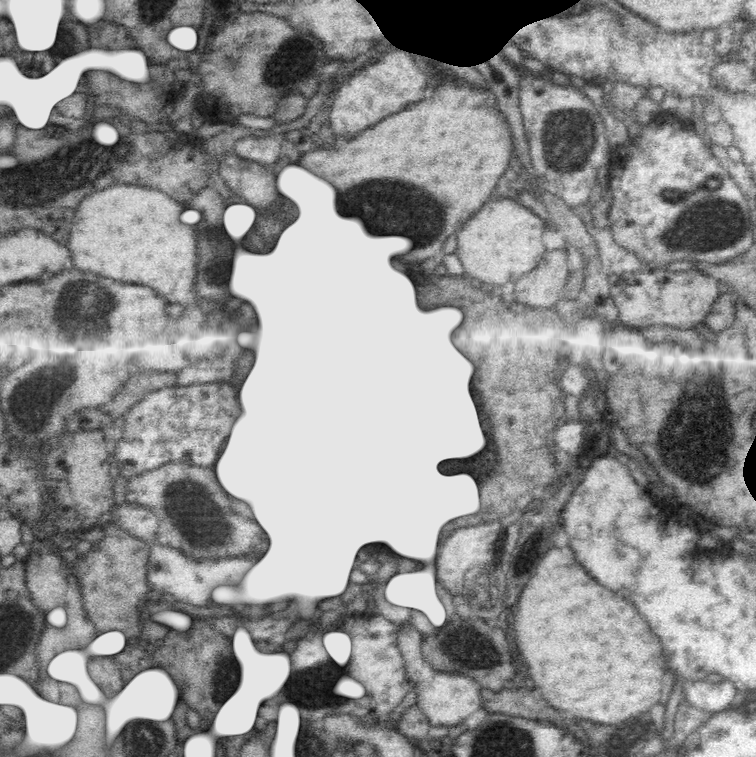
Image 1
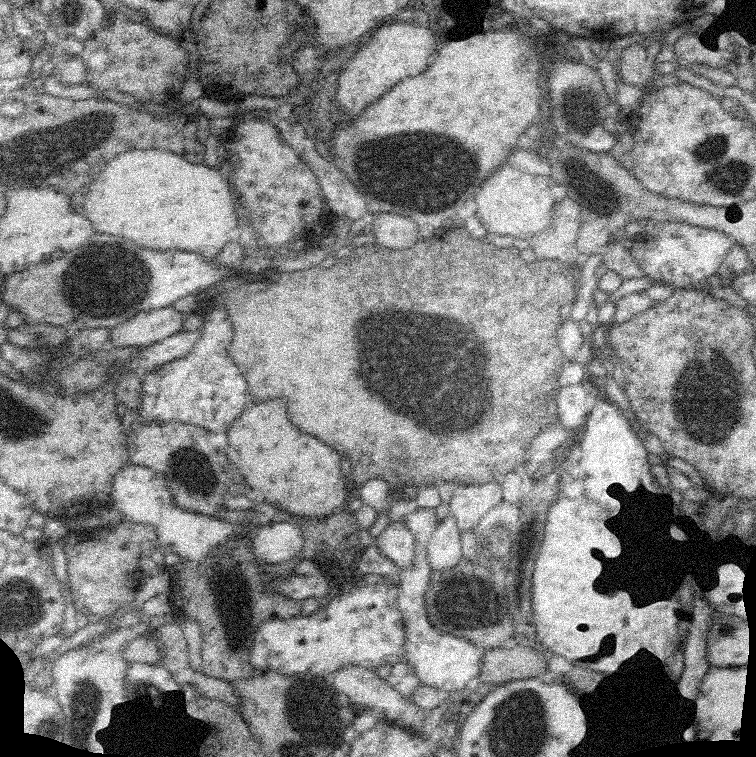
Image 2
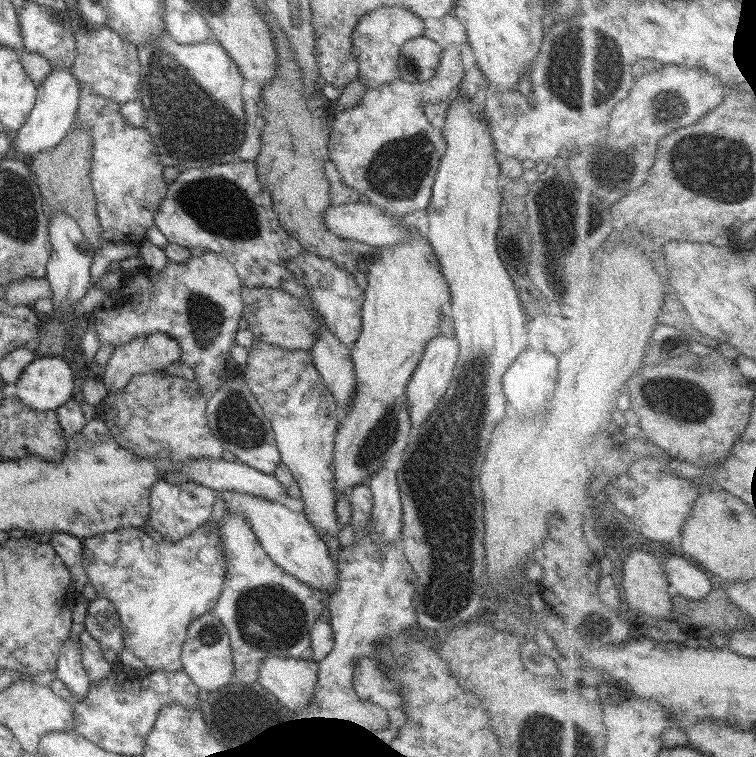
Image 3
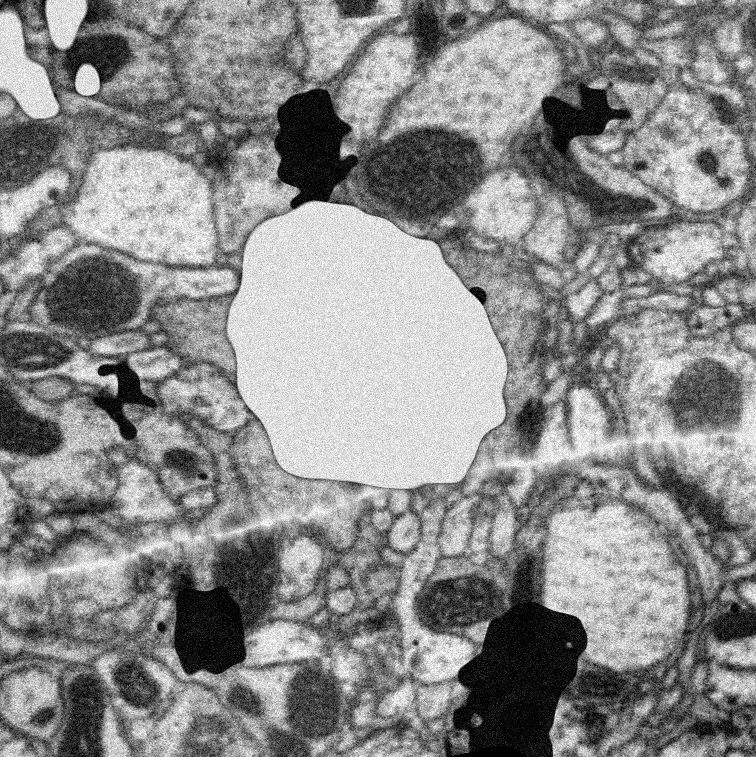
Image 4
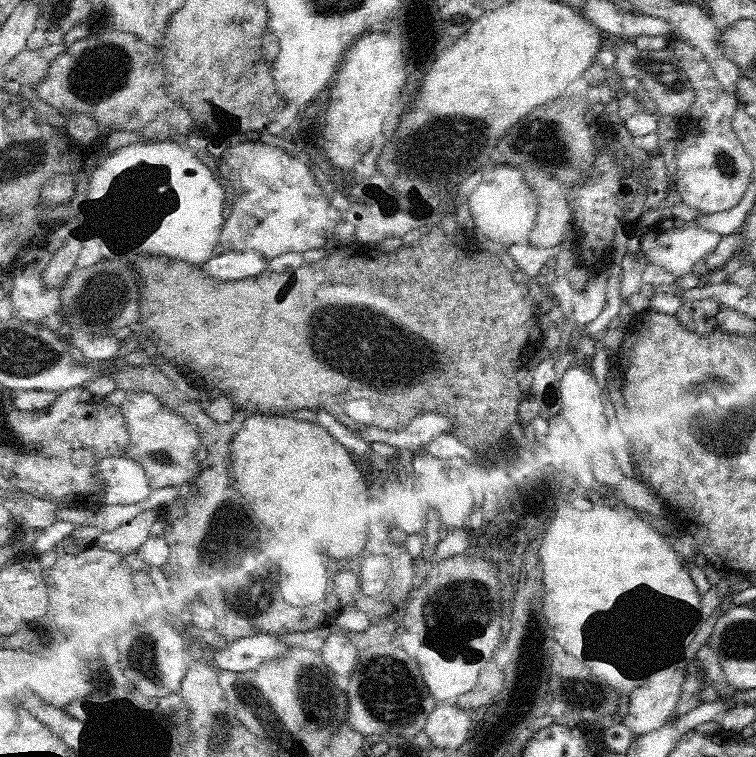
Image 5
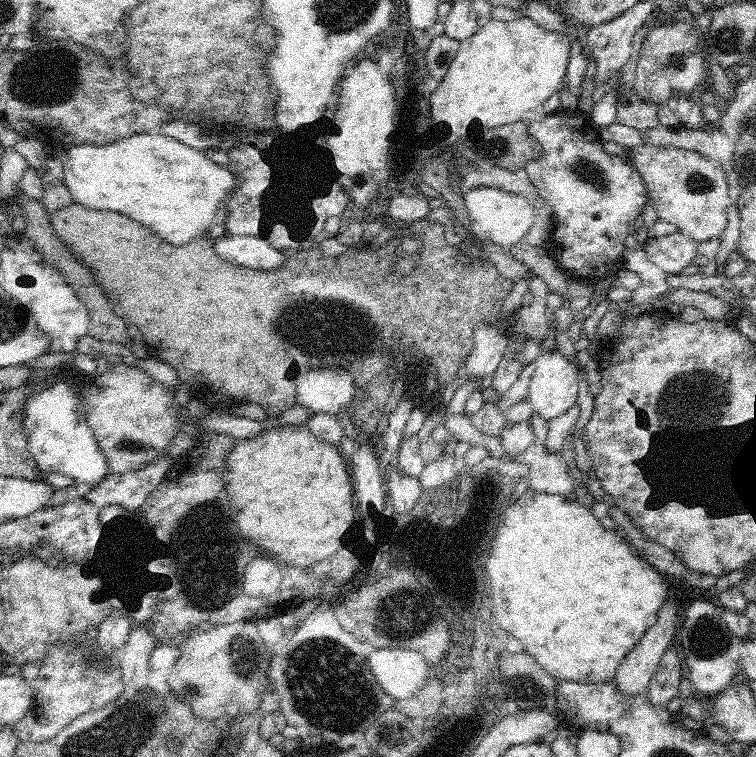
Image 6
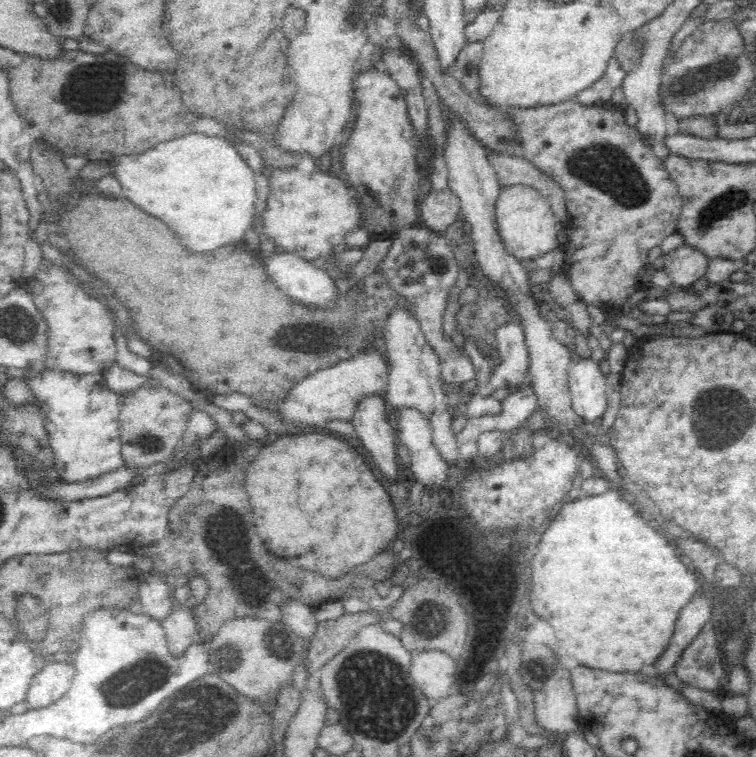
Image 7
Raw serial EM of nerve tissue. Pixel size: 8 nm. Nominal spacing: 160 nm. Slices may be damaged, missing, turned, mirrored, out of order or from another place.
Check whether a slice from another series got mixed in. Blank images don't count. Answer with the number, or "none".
3

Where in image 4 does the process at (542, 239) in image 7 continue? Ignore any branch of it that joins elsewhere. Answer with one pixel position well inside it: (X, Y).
(501, 207)

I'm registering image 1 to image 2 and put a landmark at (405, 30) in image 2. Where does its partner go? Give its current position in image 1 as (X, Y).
(397, 69)

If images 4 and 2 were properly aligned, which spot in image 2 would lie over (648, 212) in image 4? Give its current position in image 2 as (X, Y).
(658, 212)

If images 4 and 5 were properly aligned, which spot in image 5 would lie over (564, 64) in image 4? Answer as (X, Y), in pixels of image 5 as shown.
(578, 49)

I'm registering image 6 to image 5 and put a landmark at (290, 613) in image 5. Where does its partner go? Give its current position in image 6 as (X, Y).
(238, 604)

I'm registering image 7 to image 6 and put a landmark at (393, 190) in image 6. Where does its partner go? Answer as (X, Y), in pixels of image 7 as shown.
(413, 194)

